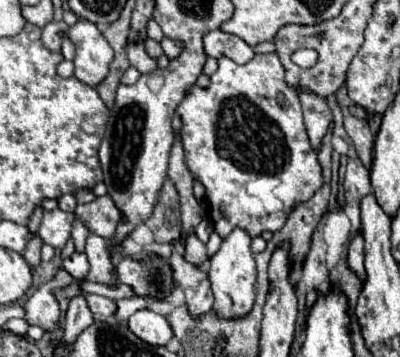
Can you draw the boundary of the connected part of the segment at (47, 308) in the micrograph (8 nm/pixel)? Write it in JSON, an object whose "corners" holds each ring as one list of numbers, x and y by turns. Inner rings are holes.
{"corners":[[59,270,53,280,45,282,43,286,39,286,29,296,29,300,23,304,27,324,41,326,47,332,57,330,59,328,59,314,61,314,61,310,57,306,57,298,53,296,53,290,55,288,63,288,69,282,73,282,73,278,65,270]]}

